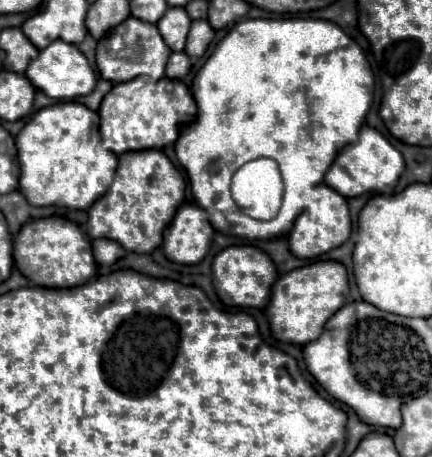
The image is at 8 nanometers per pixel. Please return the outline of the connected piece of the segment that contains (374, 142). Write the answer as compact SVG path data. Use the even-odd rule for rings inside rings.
M363 124L359 130L359 140L353 144L347 144L341 148L331 164L331 168L325 174L325 184L343 194L345 198L353 198L365 192L377 192L377 194L393 194L393 188L405 168L403 156L399 150L395 150L389 140L377 132L375 128Z

